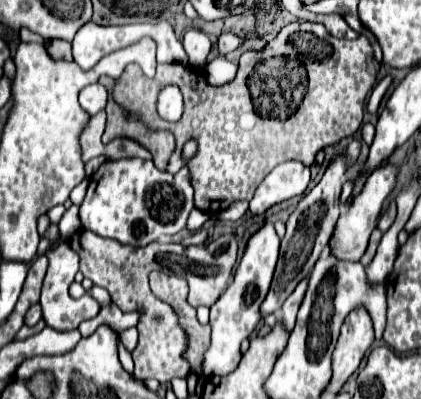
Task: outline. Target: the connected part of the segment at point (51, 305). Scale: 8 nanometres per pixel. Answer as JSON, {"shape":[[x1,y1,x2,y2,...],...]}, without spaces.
{"shape":[[64,243,55,250,48,250,46,258,48,258,48,272,46,272,40,295,42,318,44,318,46,326,60,330,60,332,66,332,66,330,78,328,78,324,82,320,96,318,96,314,100,312,100,304,88,293,83,295,80,300,74,300,68,296,68,288,74,282,74,276,78,272,78,262,80,262,78,254,72,250,69,244]]}

